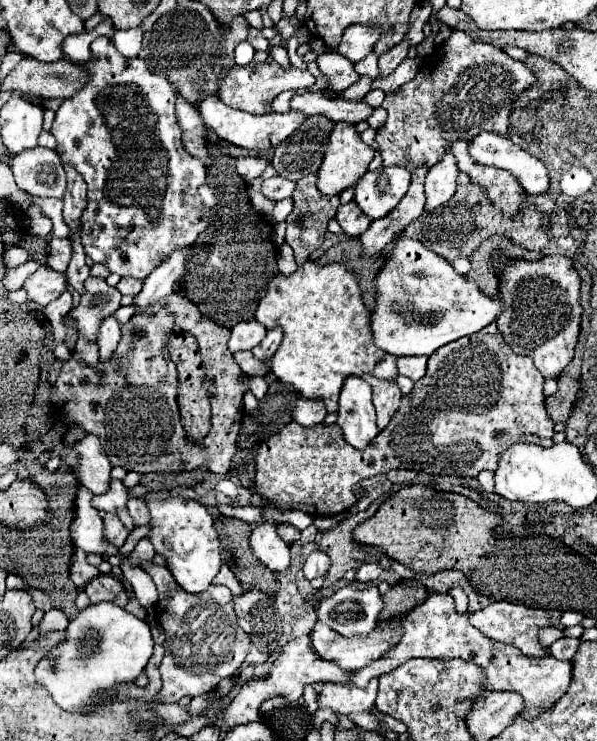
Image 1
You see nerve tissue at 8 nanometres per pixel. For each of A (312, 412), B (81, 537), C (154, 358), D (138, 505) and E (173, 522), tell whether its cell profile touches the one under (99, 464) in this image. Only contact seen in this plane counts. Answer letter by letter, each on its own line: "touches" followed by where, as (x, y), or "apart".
A: apart
B: touches (85, 486)
C: touches (102, 446)
D: apart
E: apart

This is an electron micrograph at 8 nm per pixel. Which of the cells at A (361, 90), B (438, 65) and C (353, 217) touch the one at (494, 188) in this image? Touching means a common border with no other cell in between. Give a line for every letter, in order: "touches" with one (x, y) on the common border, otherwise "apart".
A: apart
B: touches (457, 140)
C: apart

